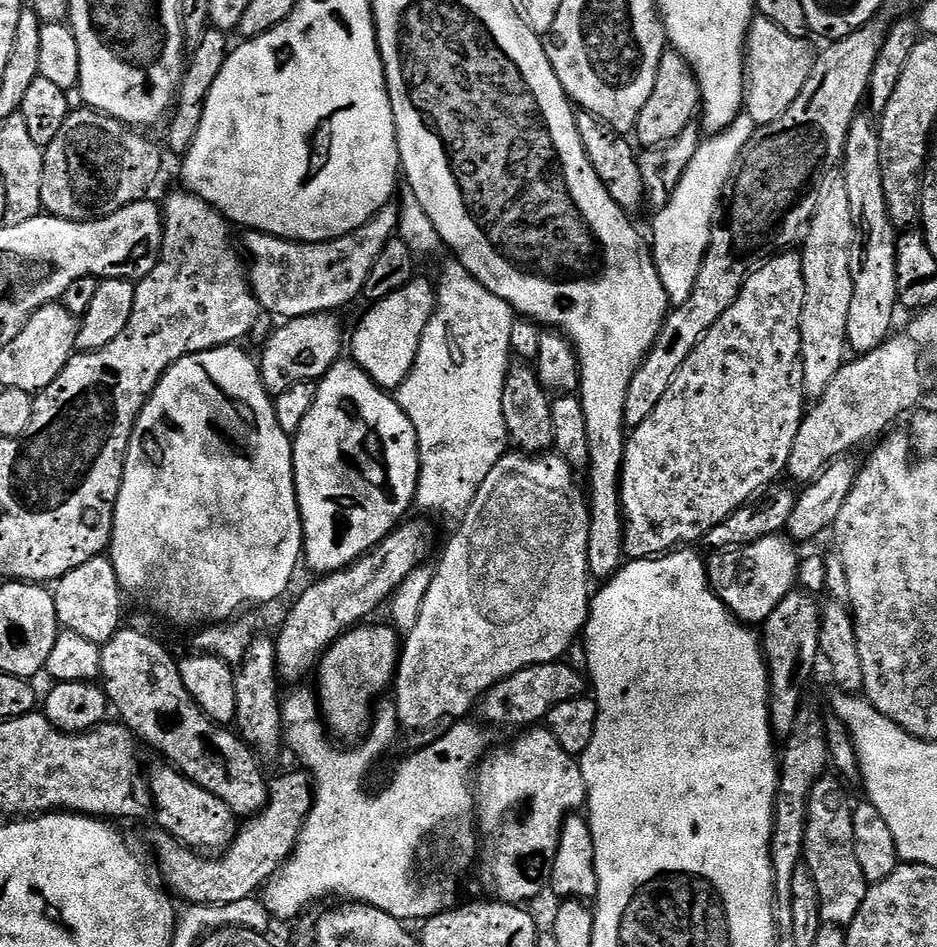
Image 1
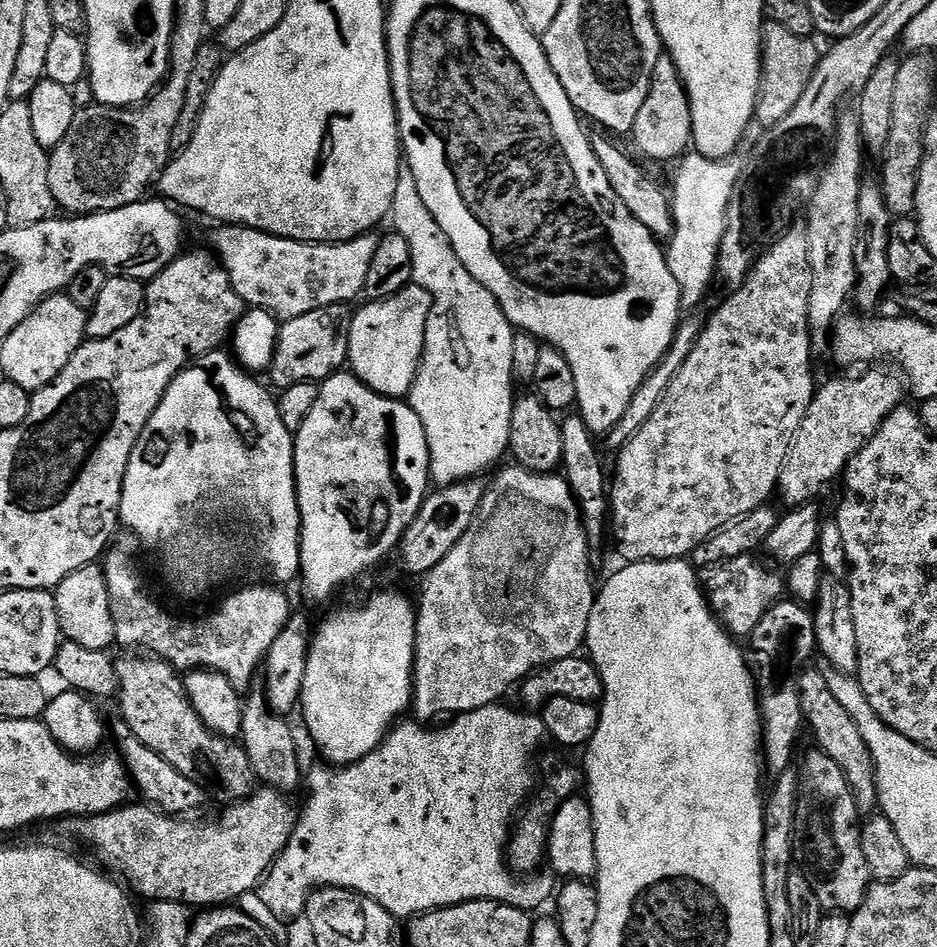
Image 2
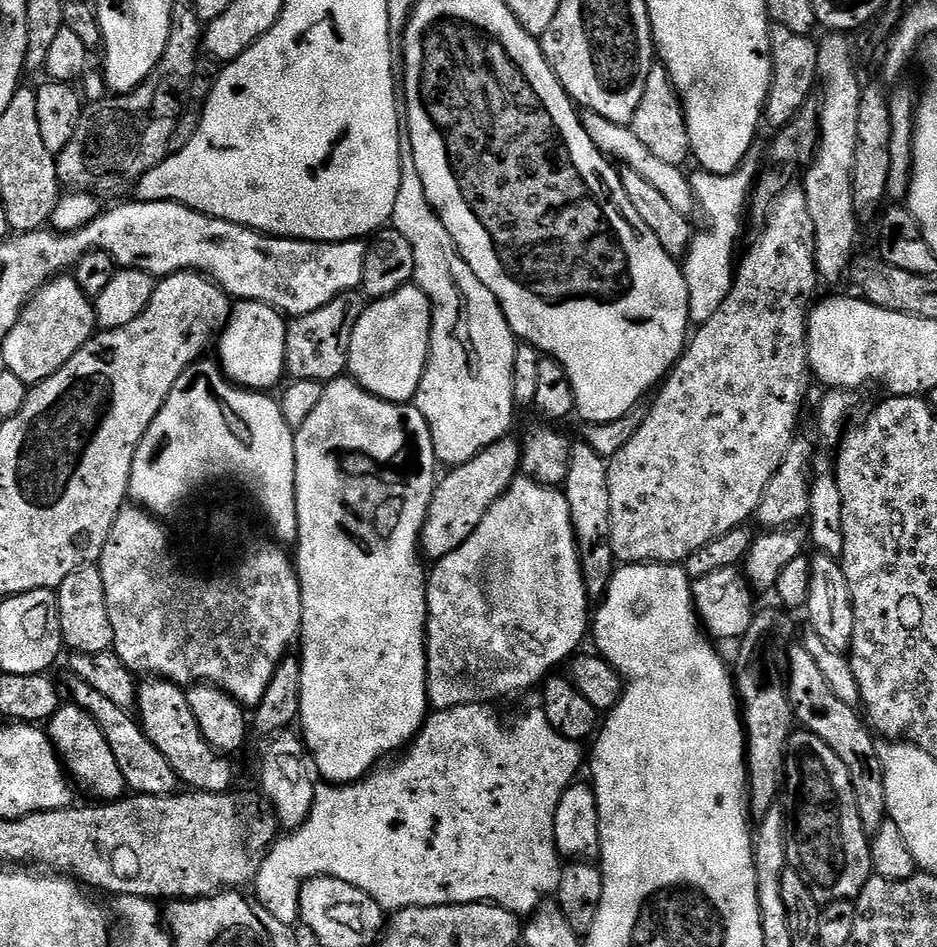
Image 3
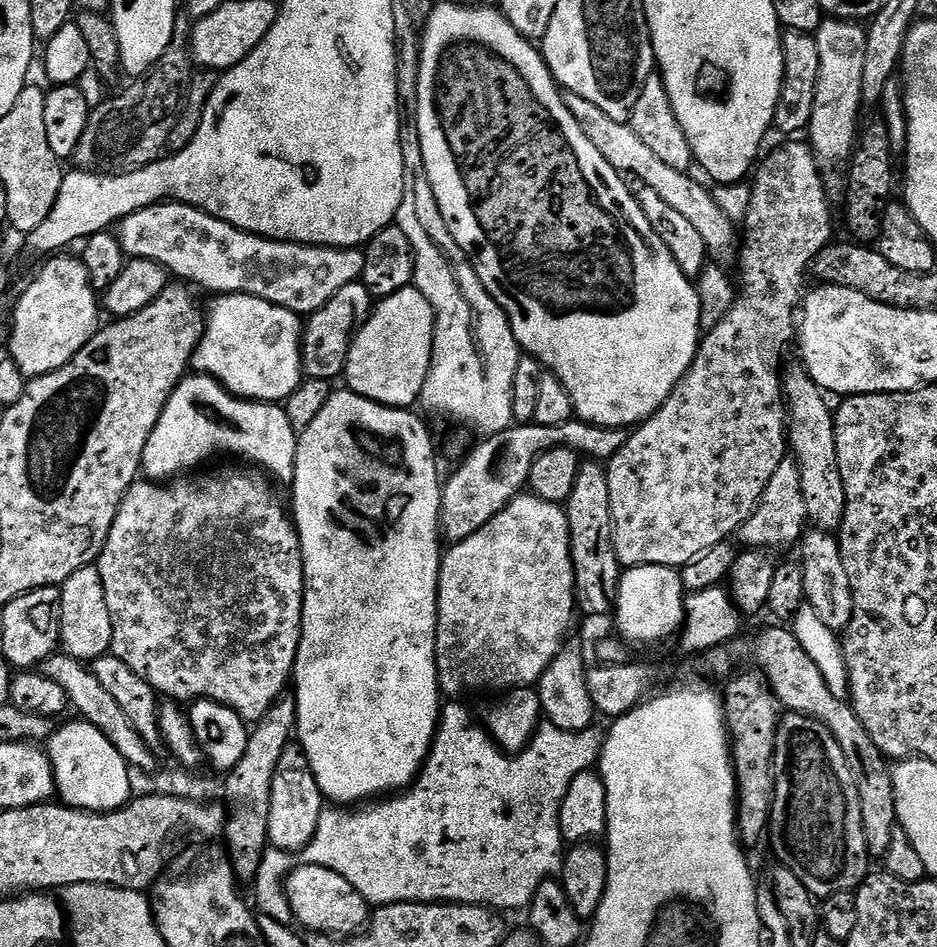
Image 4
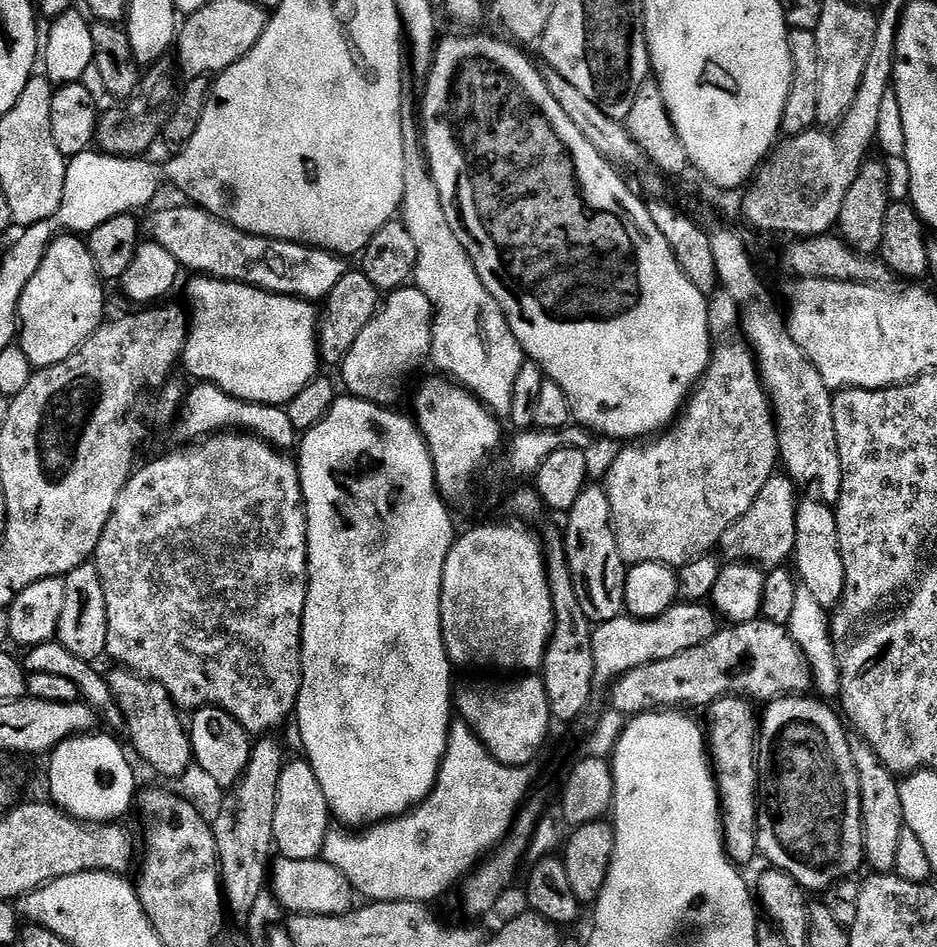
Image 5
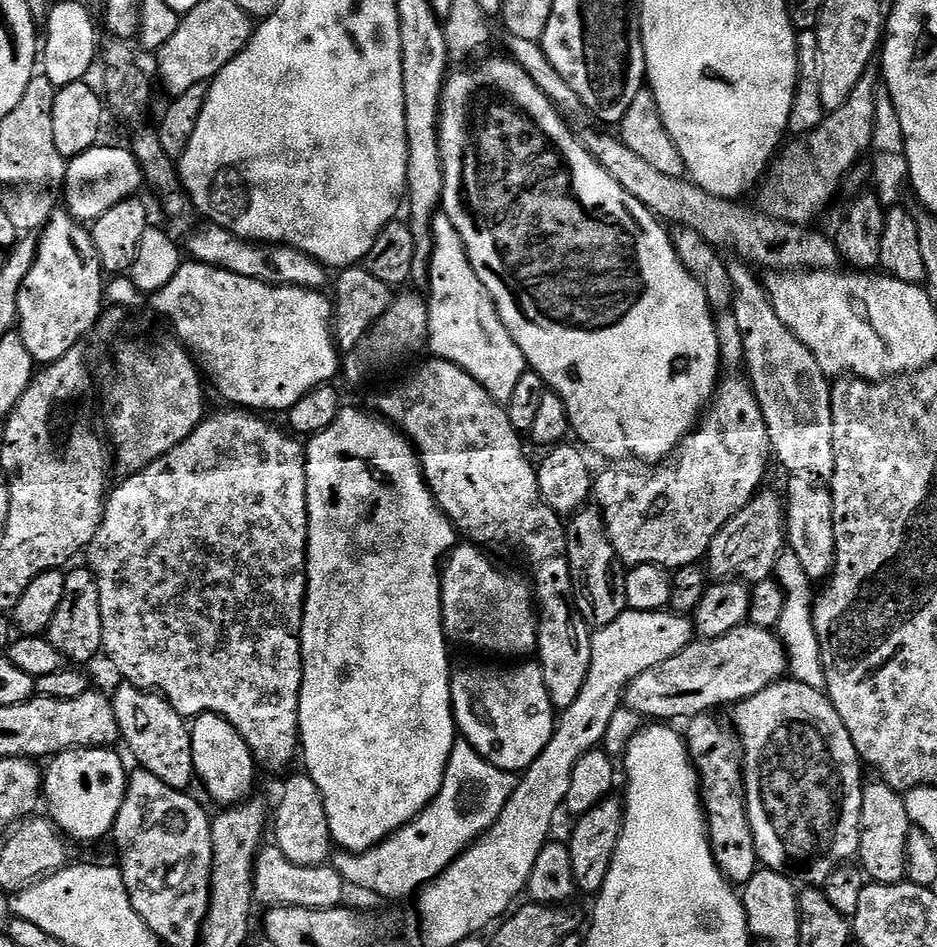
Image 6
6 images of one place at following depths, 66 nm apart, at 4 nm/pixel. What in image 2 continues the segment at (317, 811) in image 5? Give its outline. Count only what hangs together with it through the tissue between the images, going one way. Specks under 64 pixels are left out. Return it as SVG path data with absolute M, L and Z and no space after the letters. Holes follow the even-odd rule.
M249 691L244 700L242 710L242 730L239 739L250 758L250 766L257 781L269 788L287 793L288 788L301 787L302 768L300 772L300 752L296 749L296 736L292 733L289 722L283 716L277 716L272 707L266 702L263 691Z

